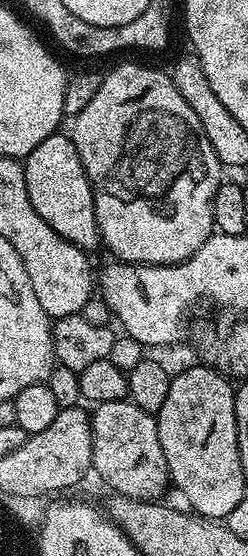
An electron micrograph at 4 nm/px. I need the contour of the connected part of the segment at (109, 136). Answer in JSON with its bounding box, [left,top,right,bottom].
[70,62,222,265]

